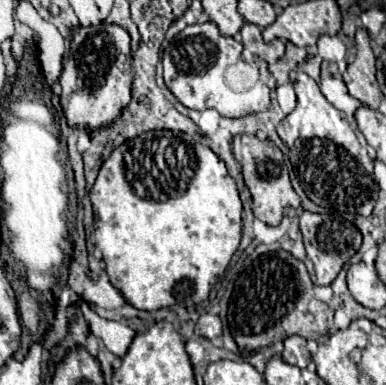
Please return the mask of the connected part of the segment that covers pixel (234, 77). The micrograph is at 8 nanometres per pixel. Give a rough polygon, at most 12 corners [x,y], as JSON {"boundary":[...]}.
{"boundary":[[214,22],[164,48],[164,84],[190,110],[242,118],[270,88]]}

